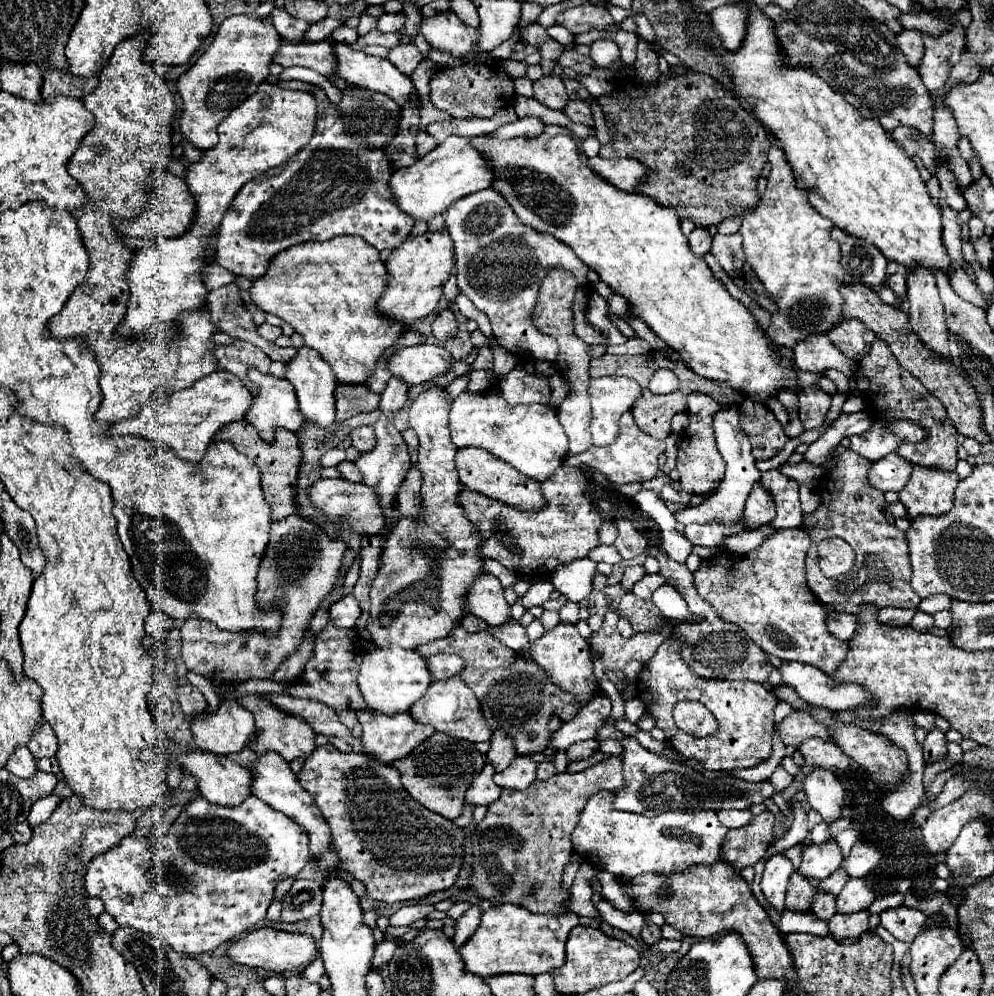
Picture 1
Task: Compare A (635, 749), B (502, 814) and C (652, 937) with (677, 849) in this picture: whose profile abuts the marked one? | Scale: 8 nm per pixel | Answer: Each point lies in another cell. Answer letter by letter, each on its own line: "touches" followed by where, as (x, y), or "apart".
A: touches (656, 814)
B: touches (581, 812)
C: apart

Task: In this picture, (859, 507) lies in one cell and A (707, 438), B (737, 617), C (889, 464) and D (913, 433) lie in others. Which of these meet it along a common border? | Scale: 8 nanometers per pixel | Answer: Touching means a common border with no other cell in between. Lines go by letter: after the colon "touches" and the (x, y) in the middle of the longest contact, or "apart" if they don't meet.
A: apart
B: touches (804, 570)
C: touches (870, 483)
D: touches (859, 454)

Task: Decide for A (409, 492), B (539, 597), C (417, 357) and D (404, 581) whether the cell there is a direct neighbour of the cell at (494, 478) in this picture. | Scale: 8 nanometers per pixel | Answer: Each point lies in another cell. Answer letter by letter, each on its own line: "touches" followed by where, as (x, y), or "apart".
A: apart
B: apart
C: apart
D: touches (457, 470)

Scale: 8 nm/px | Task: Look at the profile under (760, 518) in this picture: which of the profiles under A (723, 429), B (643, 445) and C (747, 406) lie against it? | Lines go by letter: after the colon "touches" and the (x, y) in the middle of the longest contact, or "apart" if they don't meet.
A: touches (747, 498)
B: apart
C: apart

